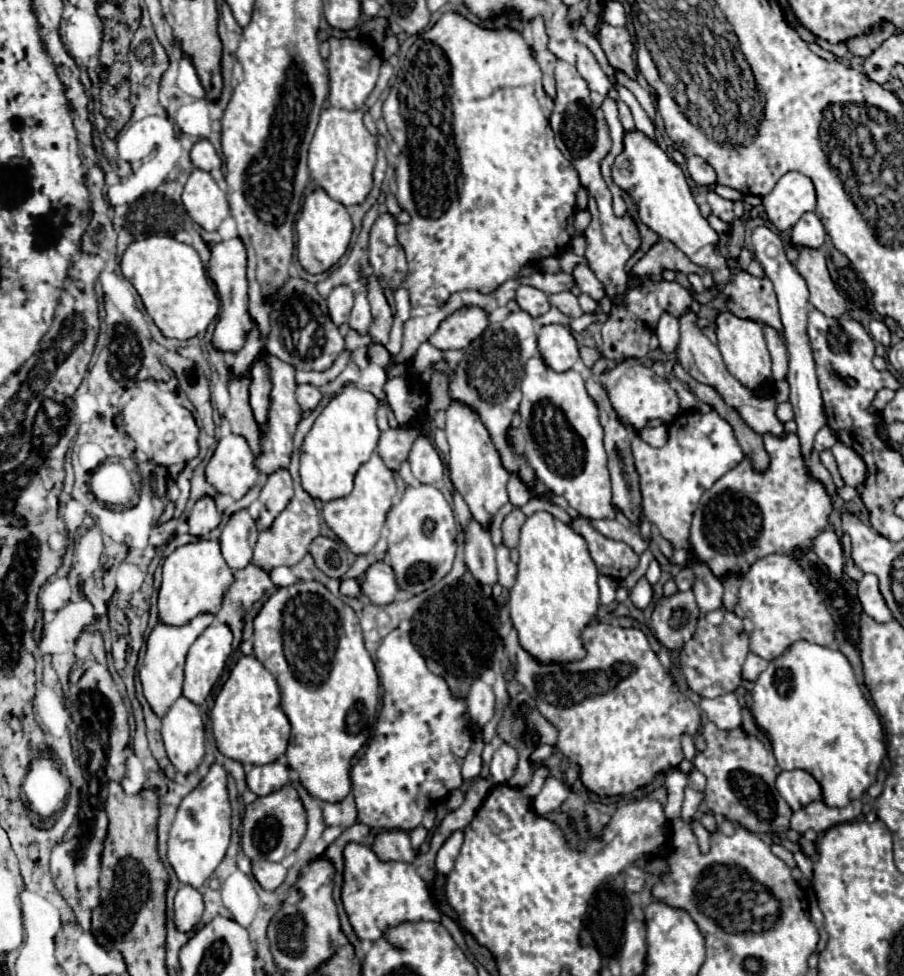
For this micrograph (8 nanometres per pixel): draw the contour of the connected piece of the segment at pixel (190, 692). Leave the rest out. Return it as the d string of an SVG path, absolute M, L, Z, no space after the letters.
M225 624L209 626L189 648L185 662L183 696L198 706L205 702L221 676L231 652L233 634Z

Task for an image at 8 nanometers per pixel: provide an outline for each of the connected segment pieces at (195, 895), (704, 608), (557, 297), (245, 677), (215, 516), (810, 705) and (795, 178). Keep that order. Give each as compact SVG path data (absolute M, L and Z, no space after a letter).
M181 886L175 896L175 928L179 932L193 930L203 914L203 896L191 886Z
M689 554L689 564L691 564L691 568L695 572L695 578L697 578L695 586L693 586L693 592L695 592L701 616L705 616L711 610L723 608L723 584L721 584L721 580L717 580L707 570L707 566L695 562L691 554Z
M559 292L559 294L551 294L549 296L549 302L553 306L557 306L563 314L571 316L571 318L579 318L583 314L583 310L579 308L579 302L577 302L577 296L573 296L571 292Z
M255 656L239 658L215 698L211 722L219 752L233 760L243 764L269 764L285 754L291 726L281 710L277 680Z
M205 496L205 498L195 502L195 506L187 518L189 534L201 538L201 536L209 534L213 528L217 528L219 522L221 522L221 512L217 510L213 498Z
M795 642L757 678L751 712L769 736L779 768L809 772L819 782L827 806L847 806L875 784L885 756L883 728L841 652Z
M787 172L763 198L763 208L777 230L791 230L805 212L815 210L813 182L799 172Z

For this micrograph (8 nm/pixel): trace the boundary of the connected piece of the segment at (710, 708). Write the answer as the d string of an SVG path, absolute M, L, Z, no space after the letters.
M723 694L717 698L701 698L701 708L711 722L721 730L733 730L741 726L741 706L735 694Z

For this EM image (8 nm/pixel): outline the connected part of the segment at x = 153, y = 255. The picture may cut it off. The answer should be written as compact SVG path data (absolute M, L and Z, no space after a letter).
M149 236L131 242L121 258L123 276L135 286L143 306L163 336L189 340L205 332L219 312L219 298L211 288L199 254L189 244L177 242L171 236Z

